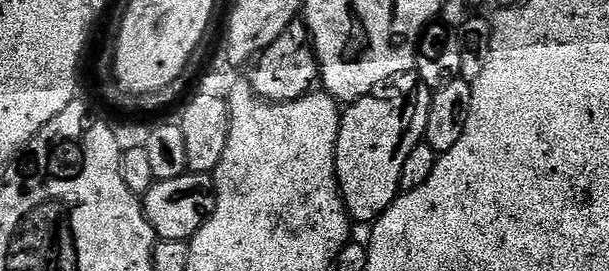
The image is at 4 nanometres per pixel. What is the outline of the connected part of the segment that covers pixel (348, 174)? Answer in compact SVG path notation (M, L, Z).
M404 73L394 82L396 93L392 97L372 95L350 102L339 118L335 174L339 180L339 193L347 216L364 227L379 220L401 190L401 167L409 159L409 151L426 138L429 107L433 90L419 80L418 73Z

